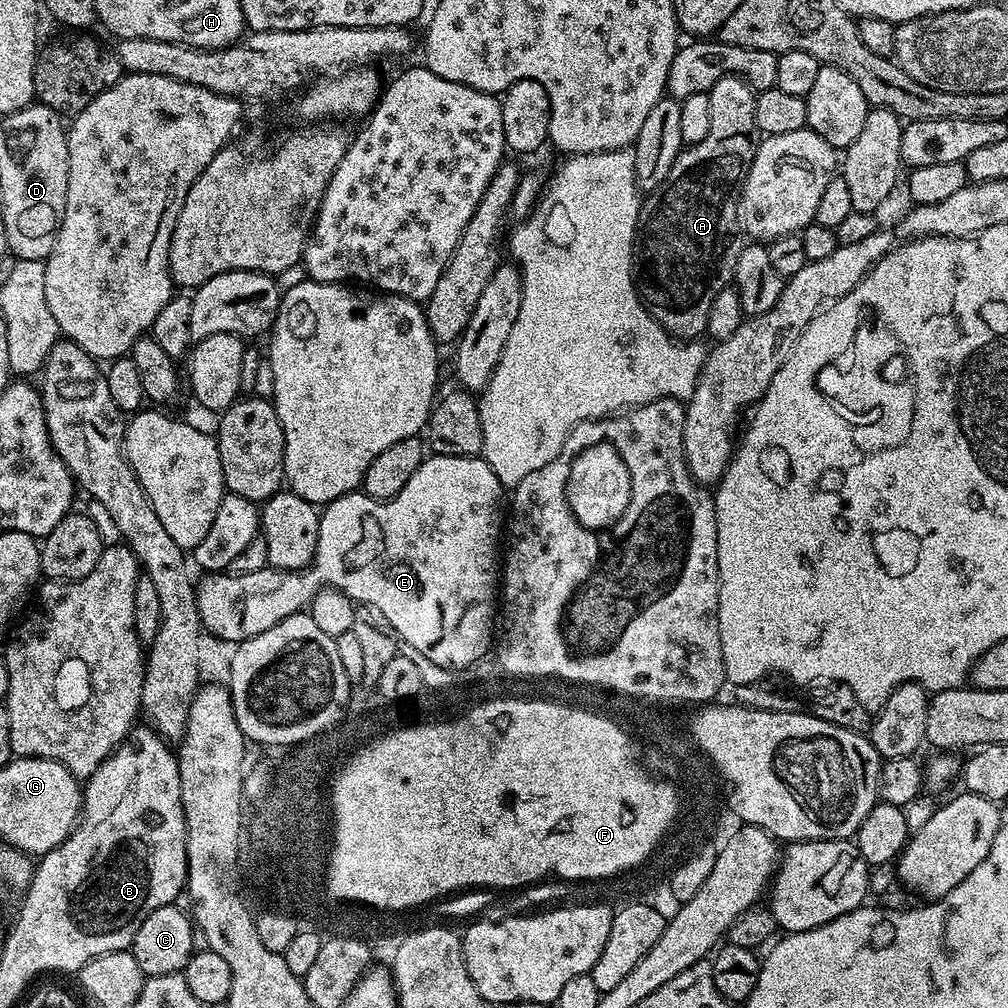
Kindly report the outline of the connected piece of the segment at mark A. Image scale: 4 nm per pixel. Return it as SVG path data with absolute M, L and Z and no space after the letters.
M723 76L707 93L710 98L710 130L706 130L706 138L702 138L702 142L687 145L674 166L670 166L670 174L662 178L653 192L647 193L640 209L640 223L636 226L636 240L632 244L634 283L644 309L669 336L684 342L707 333L710 302L714 302L725 286L733 283L736 275L736 263L742 247L740 190L752 165L758 140L754 118L756 92L744 77Z

